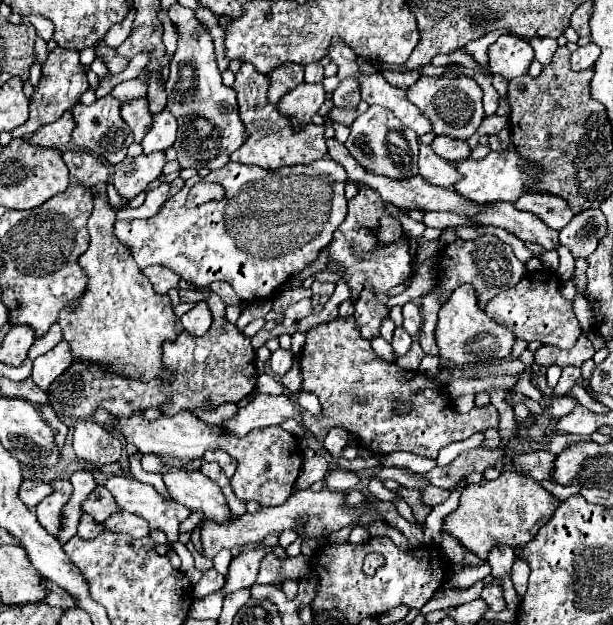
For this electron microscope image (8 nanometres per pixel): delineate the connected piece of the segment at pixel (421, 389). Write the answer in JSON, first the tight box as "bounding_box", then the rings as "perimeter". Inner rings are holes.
{"bounding_box":[300,318,498,458],"perimeter":[[[336,318],[332,322],[326,324],[318,324],[316,328],[312,328],[306,334],[306,344],[302,348],[302,356],[300,356],[300,368],[302,368],[302,392],[312,392],[318,396],[320,404],[322,404],[322,414],[320,416],[312,416],[308,411],[301,410],[301,423],[304,424],[306,430],[310,430],[312,434],[316,434],[318,438],[324,438],[326,432],[332,426],[342,426],[348,432],[358,434],[358,444],[364,448],[370,448],[374,444],[374,452],[376,454],[388,454],[394,450],[404,450],[404,452],[412,452],[424,458],[436,458],[440,448],[470,438],[474,432],[484,432],[486,428],[498,428],[498,410],[488,404],[484,408],[474,408],[466,414],[454,412],[448,394],[442,394],[442,388],[438,388],[432,380],[428,380],[422,372],[408,372],[402,370],[396,362],[386,362],[382,358],[376,356],[376,352],[370,346],[370,340],[362,338],[358,332],[358,326],[354,322],[354,318]],[[352,396],[358,396],[360,402],[354,402]],[[402,400],[402,402],[410,402],[412,404],[412,412],[406,416],[398,416],[394,412],[394,402]]]}

